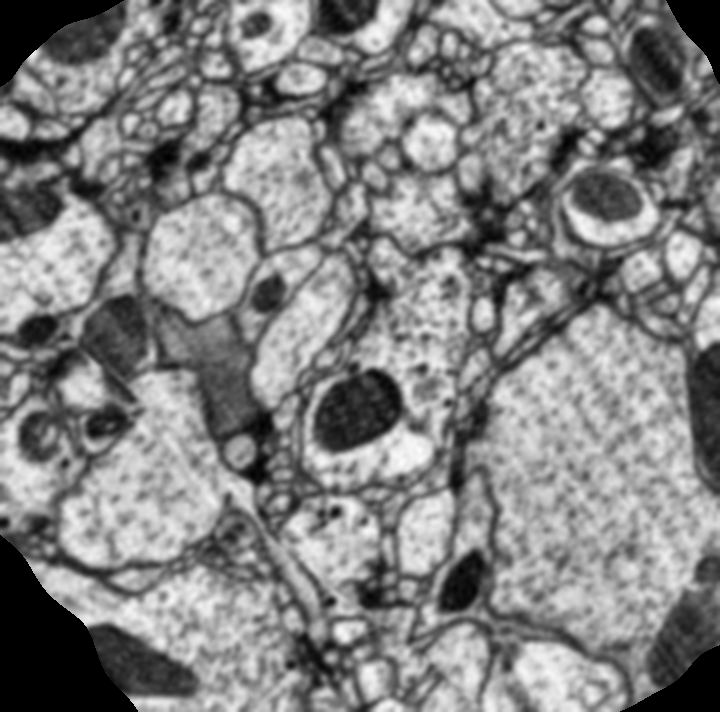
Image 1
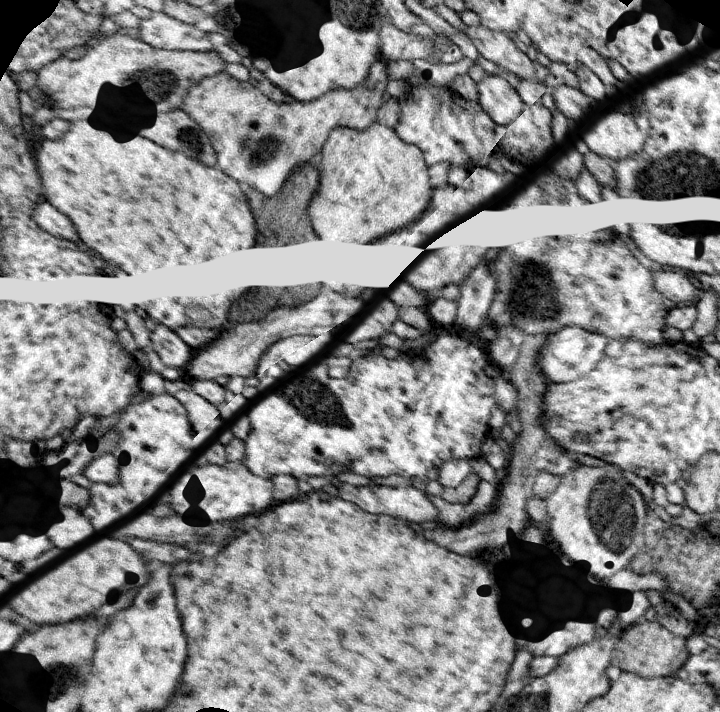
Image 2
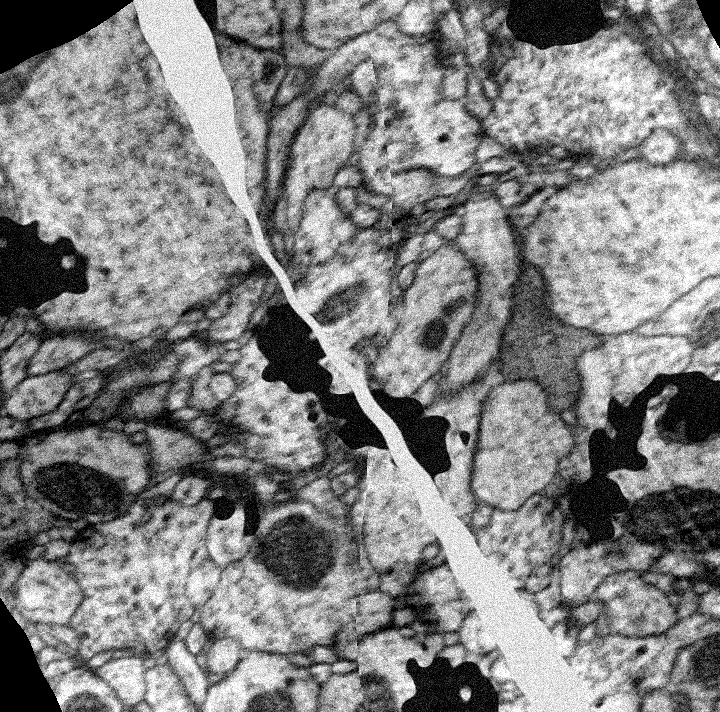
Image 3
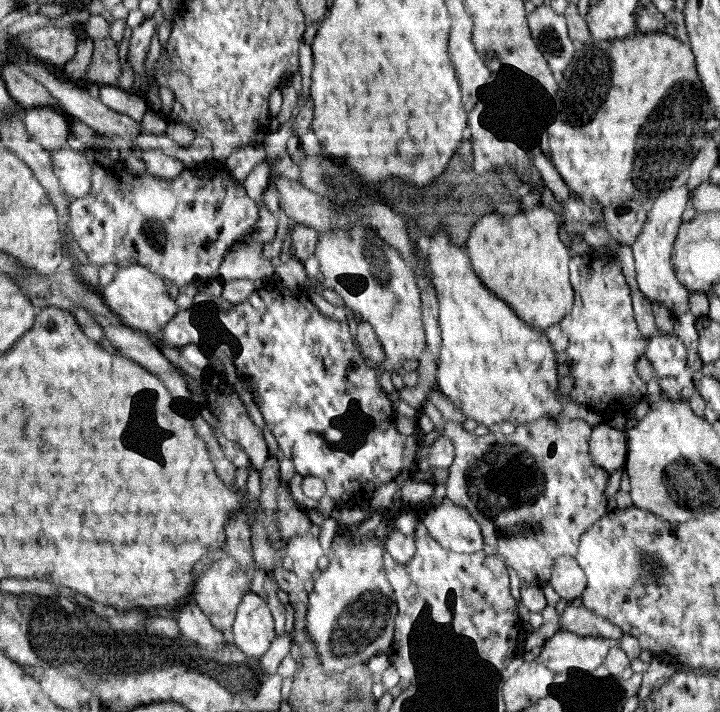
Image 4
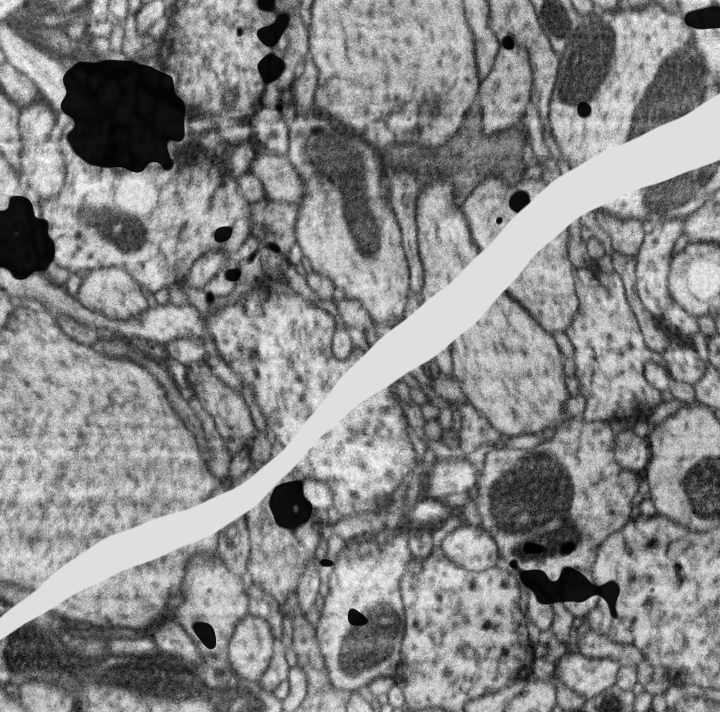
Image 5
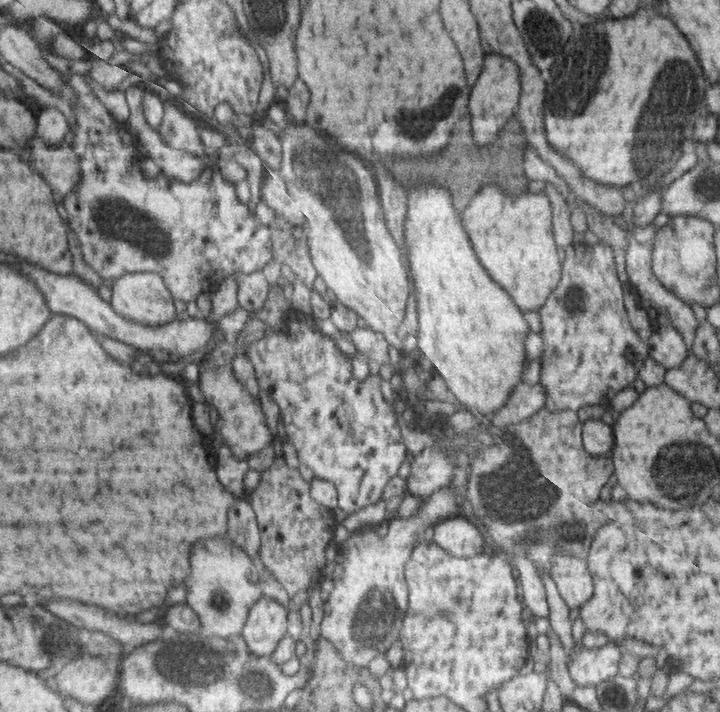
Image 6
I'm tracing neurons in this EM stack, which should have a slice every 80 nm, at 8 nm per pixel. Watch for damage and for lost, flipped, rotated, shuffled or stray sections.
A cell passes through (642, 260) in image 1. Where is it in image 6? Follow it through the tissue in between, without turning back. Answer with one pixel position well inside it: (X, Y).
(267, 626)

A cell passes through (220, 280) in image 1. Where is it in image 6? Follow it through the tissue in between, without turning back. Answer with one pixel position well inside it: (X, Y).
(513, 237)

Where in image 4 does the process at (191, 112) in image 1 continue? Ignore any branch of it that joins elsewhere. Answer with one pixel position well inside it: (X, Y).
(667, 356)

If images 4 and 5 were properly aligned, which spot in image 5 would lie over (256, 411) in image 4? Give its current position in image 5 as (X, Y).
(247, 402)

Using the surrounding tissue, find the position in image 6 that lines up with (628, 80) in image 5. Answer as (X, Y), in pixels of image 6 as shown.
(623, 94)

